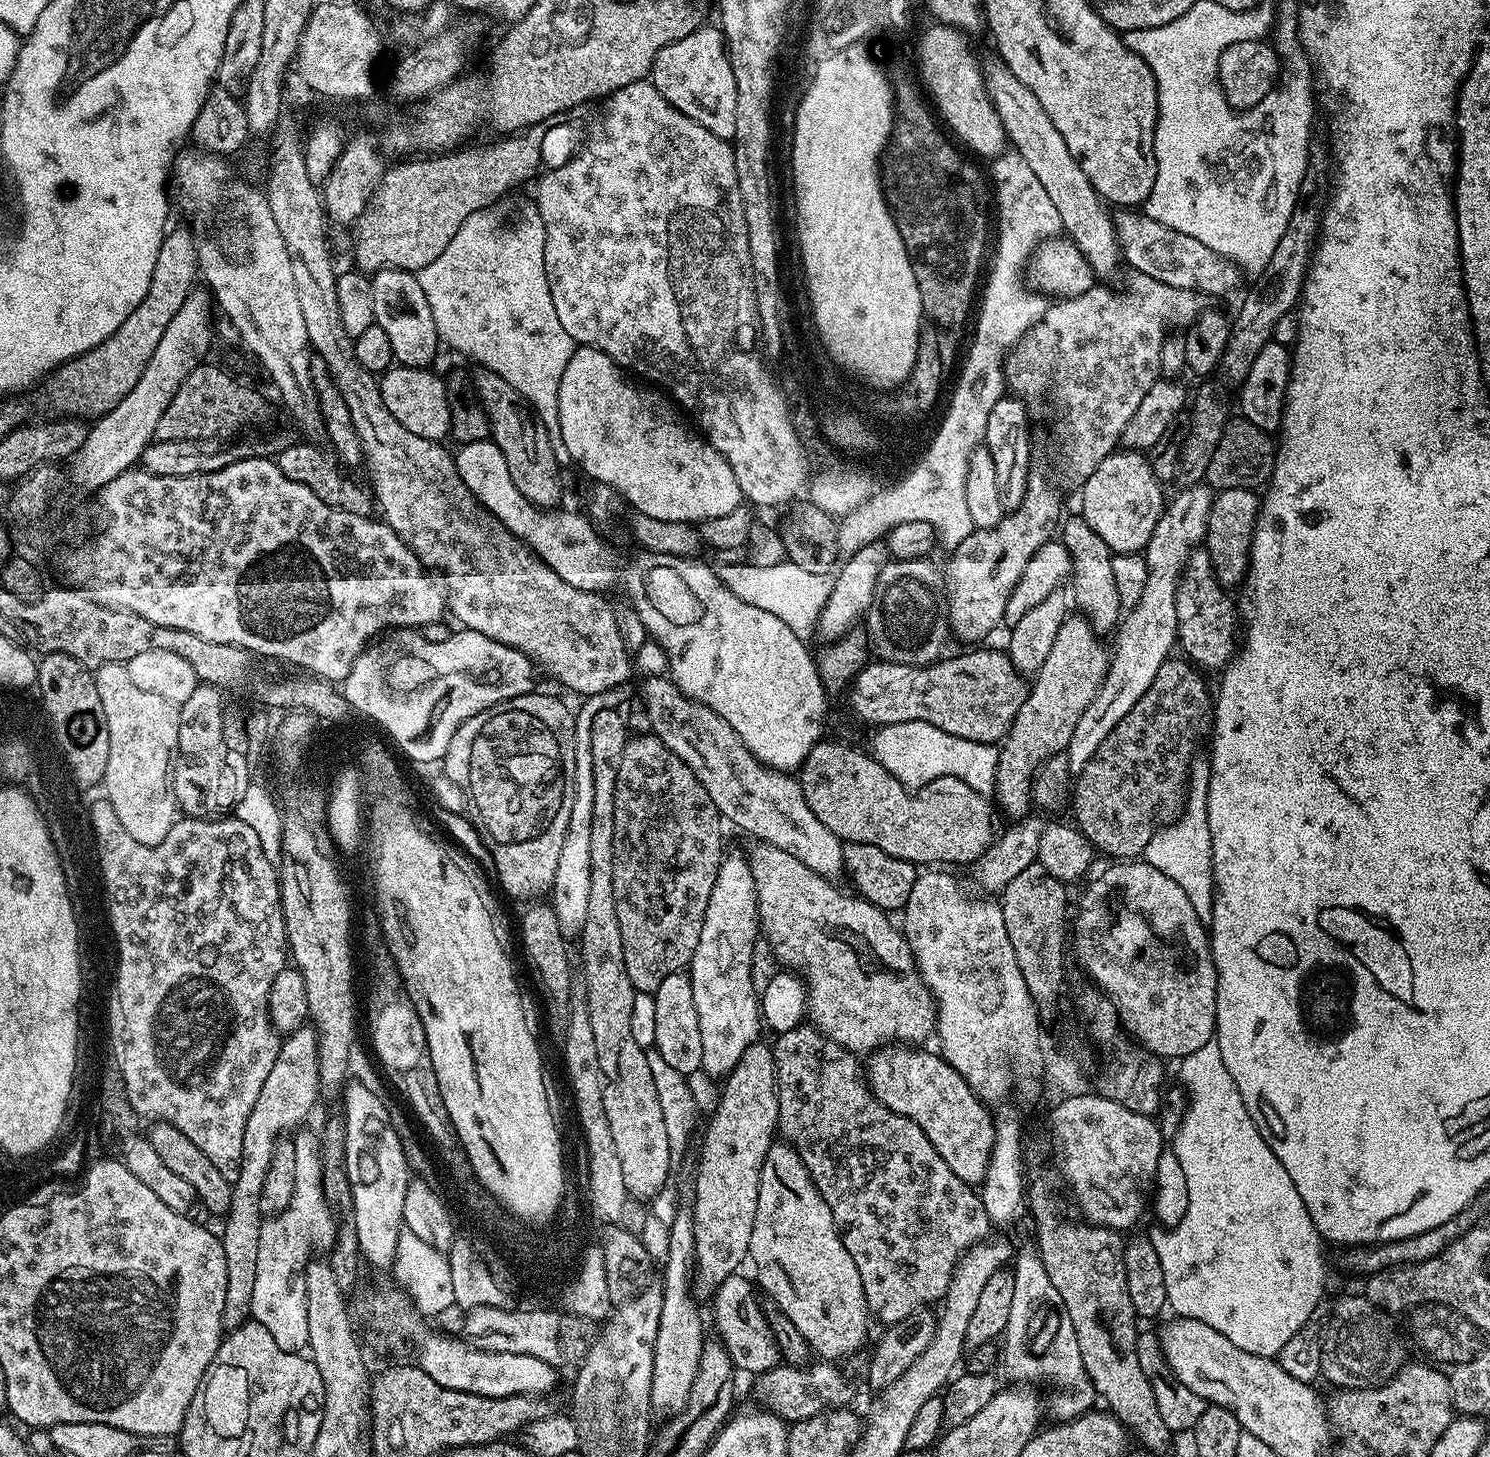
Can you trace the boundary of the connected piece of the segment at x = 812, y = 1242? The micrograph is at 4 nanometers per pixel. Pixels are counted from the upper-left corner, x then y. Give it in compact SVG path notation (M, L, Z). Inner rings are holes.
M774 1142L770 1146L770 1150L766 1150L766 1158L762 1162L762 1178L758 1186L758 1214L754 1214L754 1231L750 1234L750 1250L748 1251L748 1260L750 1264L756 1267L756 1276L754 1280L762 1289L763 1295L769 1296L771 1303L776 1305L798 1326L798 1331L806 1340L811 1351L815 1353L821 1361L824 1362L844 1362L847 1356L852 1356L864 1344L864 1339L868 1336L868 1320L870 1321L870 1313L868 1311L868 1303L864 1297L862 1290L862 1278L858 1278L858 1266L854 1266L854 1258L850 1258L850 1250L846 1250L846 1246L842 1242L842 1238L836 1229L834 1218L830 1214L830 1206L826 1206L826 1202L822 1198L822 1194L818 1194L818 1186L814 1186L814 1182L810 1178L810 1174L806 1170L806 1166L802 1162L802 1158L798 1154L798 1150L794 1150L792 1145L787 1142Z

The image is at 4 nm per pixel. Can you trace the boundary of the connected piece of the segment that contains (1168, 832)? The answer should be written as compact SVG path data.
M1193 759L1188 770L1188 786L1184 811L1171 824L1161 827L1150 838L1142 857L1143 863L1154 866L1166 874L1190 898L1198 918L1206 926L1212 923L1212 905L1214 904L1214 878L1212 877L1212 843L1210 842L1210 822L1206 814L1208 801L1208 783L1210 782L1211 759Z

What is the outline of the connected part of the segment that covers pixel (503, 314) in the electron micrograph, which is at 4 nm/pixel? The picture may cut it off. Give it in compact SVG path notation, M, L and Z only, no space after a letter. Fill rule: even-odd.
M535 203L520 204L516 213L507 220L500 206L472 213L462 222L449 246L439 254L430 266L416 273L430 302L430 314L434 314L434 326L441 341L449 344L456 352L477 360L480 368L489 368L494 374L506 378L518 394L532 407L536 416L546 426L546 438L550 438L550 450L554 450L556 463L561 466L572 464L570 450L562 442L562 426L558 426L558 385L578 345L566 334L558 314L554 310L554 298L550 298L550 282L546 282L546 230Z

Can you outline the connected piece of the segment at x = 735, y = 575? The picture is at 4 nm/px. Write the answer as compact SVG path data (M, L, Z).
M749 562L728 564L719 569L718 575L734 594L738 594L738 598L742 598L742 602L748 602L758 610L768 610L774 618L782 618L782 622L786 622L786 626L790 626L790 630L805 642L814 636L816 620L822 614L822 606L826 606L826 598L830 598L832 589L831 579L810 574L810 570L802 570L802 566L787 562L761 568Z

